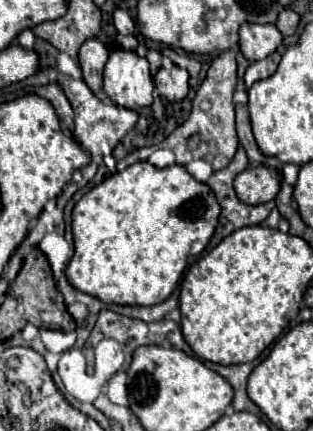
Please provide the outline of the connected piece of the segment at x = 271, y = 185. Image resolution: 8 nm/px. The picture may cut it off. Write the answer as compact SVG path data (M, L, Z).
M265 165L247 167L235 177L235 193L241 201L249 205L259 205L273 201L281 189L279 173Z

